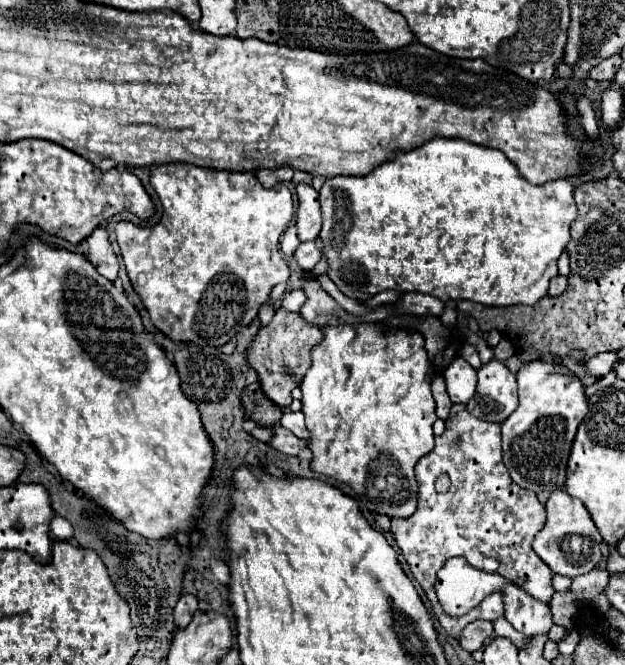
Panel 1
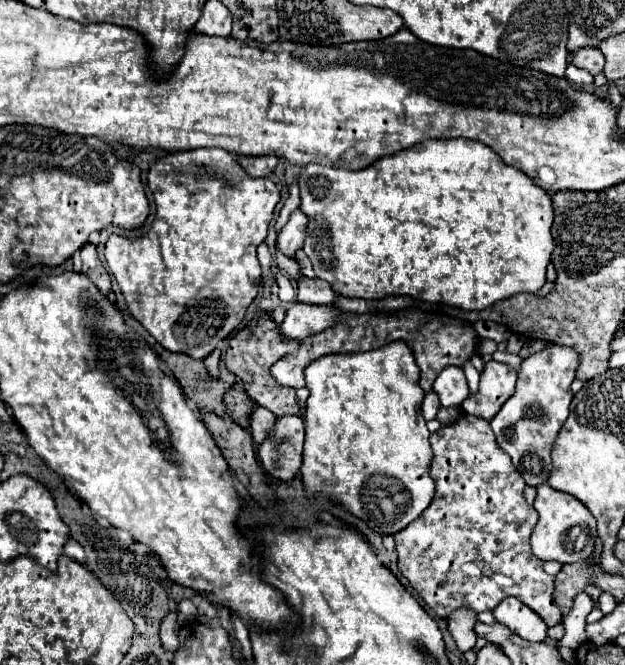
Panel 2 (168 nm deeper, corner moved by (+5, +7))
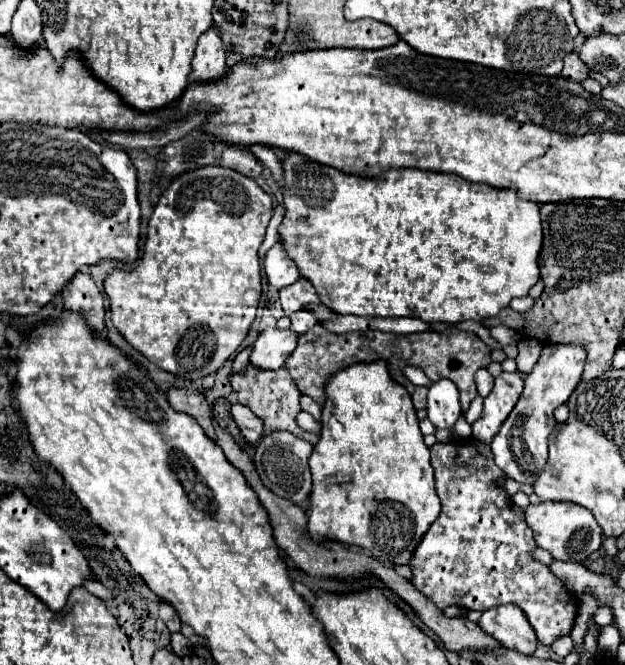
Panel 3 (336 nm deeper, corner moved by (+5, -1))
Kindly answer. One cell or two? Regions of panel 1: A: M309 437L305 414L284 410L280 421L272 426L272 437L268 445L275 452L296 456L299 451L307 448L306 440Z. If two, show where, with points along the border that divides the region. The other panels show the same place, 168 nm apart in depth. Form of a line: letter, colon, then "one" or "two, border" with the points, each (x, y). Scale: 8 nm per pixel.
A: two, border (278, 423), (293, 432), (300, 439), (305, 440)

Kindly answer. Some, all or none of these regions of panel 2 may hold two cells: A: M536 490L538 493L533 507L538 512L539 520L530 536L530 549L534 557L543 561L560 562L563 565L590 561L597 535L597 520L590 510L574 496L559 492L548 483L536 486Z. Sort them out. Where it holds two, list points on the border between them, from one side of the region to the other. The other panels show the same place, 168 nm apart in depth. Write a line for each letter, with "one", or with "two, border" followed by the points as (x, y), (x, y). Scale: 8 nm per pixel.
A: one

